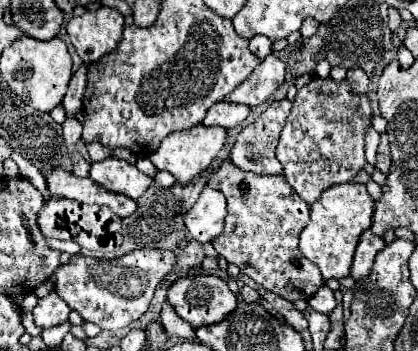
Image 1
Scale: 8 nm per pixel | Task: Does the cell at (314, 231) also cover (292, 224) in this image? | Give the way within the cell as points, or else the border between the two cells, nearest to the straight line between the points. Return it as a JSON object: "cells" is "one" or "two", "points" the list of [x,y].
{"cells":"two","points":[[310,205],[310,221],[308,221],[307,226],[299,234],[299,250],[307,260],[310,260],[317,266],[321,276],[326,281]]}

